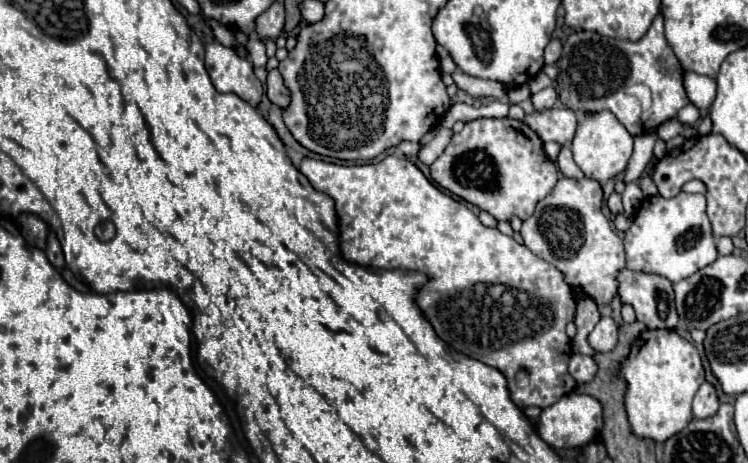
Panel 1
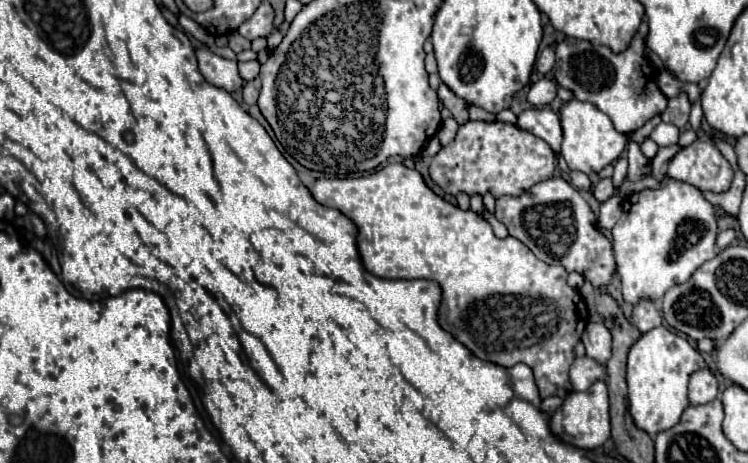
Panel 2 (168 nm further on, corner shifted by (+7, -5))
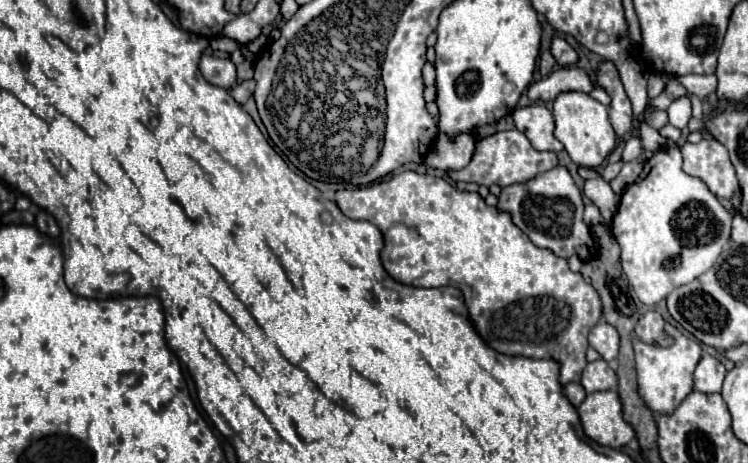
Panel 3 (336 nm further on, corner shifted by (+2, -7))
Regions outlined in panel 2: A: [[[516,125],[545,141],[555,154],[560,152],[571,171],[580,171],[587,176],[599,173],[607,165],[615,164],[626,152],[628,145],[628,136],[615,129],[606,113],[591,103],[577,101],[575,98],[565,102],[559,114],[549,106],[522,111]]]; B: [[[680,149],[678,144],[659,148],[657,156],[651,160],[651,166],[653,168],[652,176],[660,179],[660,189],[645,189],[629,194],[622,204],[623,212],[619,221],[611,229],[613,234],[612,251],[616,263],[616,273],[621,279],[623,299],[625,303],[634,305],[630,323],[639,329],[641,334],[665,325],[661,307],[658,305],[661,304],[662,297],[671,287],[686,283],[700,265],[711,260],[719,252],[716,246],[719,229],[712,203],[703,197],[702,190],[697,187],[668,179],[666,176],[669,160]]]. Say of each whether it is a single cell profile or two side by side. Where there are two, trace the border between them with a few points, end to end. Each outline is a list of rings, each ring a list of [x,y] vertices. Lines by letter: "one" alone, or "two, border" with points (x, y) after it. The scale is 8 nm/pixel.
A: two, border (559, 113), (562, 129), (560, 151)
B: two, border (658, 303), (651, 298), (642, 298), (633, 304)

